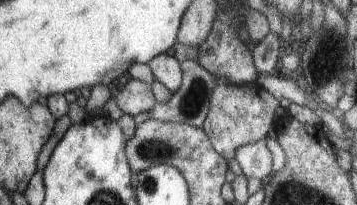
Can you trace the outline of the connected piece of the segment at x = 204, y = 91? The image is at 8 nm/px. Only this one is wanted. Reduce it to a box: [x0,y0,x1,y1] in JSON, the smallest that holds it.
[148,59,215,128]

